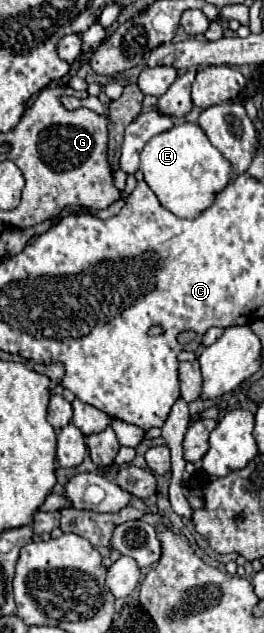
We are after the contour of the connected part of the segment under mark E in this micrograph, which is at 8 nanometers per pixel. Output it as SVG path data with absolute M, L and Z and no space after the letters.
M178 122L168 132L154 136L140 152L140 160L144 180L160 204L188 220L206 212L214 204L218 192L222 192L232 178L230 162L210 144L204 130L190 122Z

